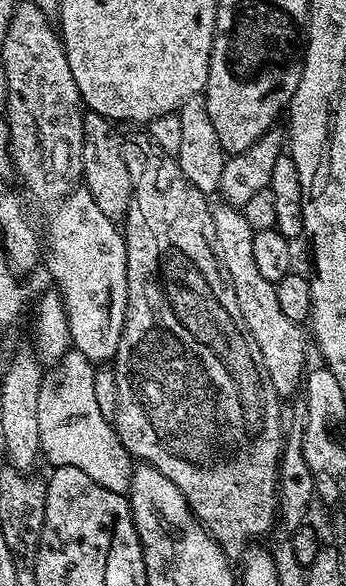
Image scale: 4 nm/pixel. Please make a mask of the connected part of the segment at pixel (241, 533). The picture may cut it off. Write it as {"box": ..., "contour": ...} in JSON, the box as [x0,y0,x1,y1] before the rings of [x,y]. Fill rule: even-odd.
{"box":[114,136,286,560],"contour":[[[147,136],[141,138],[125,137],[122,141],[122,160],[126,160],[126,168],[130,168],[130,184],[132,185],[132,199],[130,200],[130,208],[128,209],[128,217],[123,219],[122,233],[124,243],[126,244],[126,316],[122,324],[122,336],[118,340],[118,352],[114,359],[114,369],[116,371],[116,383],[118,384],[118,408],[114,419],[114,429],[116,436],[121,444],[128,449],[129,454],[133,459],[139,460],[141,463],[147,464],[155,468],[158,472],[162,472],[162,476],[166,476],[166,480],[170,480],[182,492],[182,496],[186,496],[189,508],[194,512],[194,516],[203,526],[208,529],[219,546],[224,547],[224,554],[229,560],[236,560],[243,555],[245,549],[257,540],[271,528],[272,522],[278,518],[278,471],[280,468],[280,452],[282,443],[285,441],[286,435],[280,427],[280,405],[282,399],[280,395],[274,392],[274,384],[270,384],[270,376],[266,372],[266,364],[262,364],[262,352],[258,352],[258,344],[254,340],[254,336],[250,336],[250,328],[246,328],[246,320],[242,320],[242,312],[238,308],[238,300],[234,296],[234,292],[230,289],[225,275],[222,273],[222,267],[217,259],[214,249],[214,220],[212,219],[212,206],[209,199],[202,192],[198,192],[198,188],[194,188],[194,184],[190,184],[190,180],[186,180],[186,176],[182,176],[182,168],[176,162],[175,157],[166,152],[162,152],[162,148],[158,148],[158,144],[154,144],[152,139]]]}

